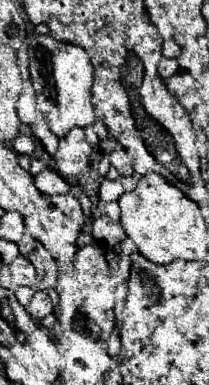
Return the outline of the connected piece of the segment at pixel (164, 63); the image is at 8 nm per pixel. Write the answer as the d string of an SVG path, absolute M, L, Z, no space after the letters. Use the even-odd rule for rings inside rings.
M163 57L161 63L159 63L159 67L157 67L157 75L159 75L161 79L167 79L169 75L173 75L173 73L177 73L177 71L179 71L177 59L167 59L167 57Z

